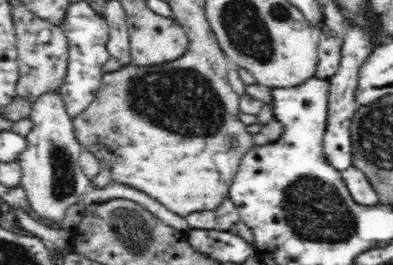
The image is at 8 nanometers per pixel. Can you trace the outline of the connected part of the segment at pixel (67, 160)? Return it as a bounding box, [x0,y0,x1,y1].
[17,90,92,225]

